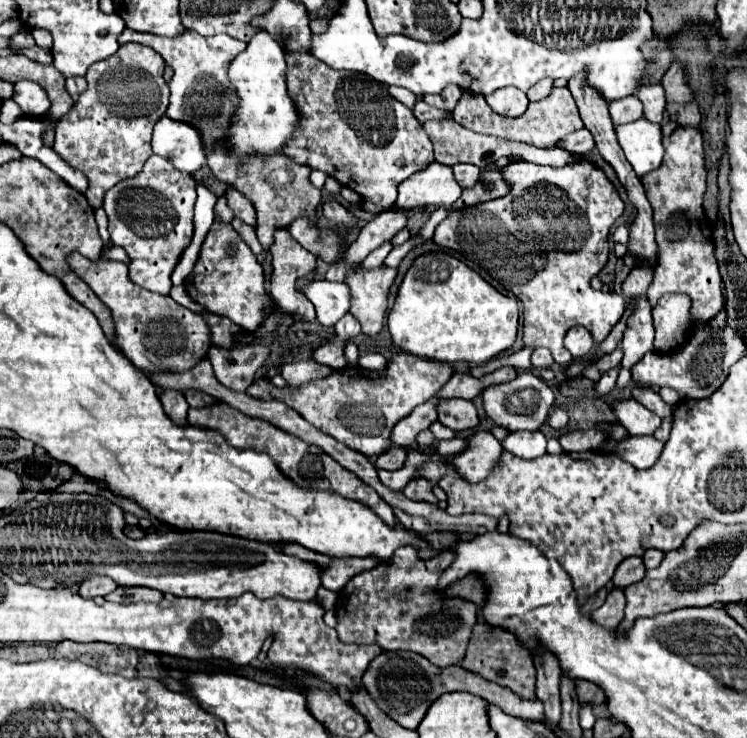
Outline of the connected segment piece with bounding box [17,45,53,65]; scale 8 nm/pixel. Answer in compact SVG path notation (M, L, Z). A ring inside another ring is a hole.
M27 47L27 49L19 49L17 53L23 53L23 55L27 55L29 59L33 59L33 61L37 61L37 63L41 63L41 65L51 65L53 63L53 57L51 57L51 51L45 51L45 49L41 49L41 47Z

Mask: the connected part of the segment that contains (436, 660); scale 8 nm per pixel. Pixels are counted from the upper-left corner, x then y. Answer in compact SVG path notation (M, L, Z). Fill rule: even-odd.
M401 547L395 551L395 557L391 563L377 565L371 571L363 571L355 575L337 595L335 613L337 613L339 625L335 629L339 633L339 639L343 643L359 643L359 645L377 643L385 651L391 651L391 649L413 651L413 653L427 657L433 665L439 665L439 667L459 665L461 659L465 657L471 629L477 623L477 605L469 601L461 601L461 599L445 601L441 599L441 593L433 589L433 585L437 585L441 573L453 563L453 559L455 555L451 551L443 551L435 559L421 561L413 547Z

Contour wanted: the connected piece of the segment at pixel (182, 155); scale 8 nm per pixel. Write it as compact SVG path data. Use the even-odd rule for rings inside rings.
M161 117L155 123L151 147L155 155L167 157L177 169L187 173L195 173L207 165L203 141L197 129L169 117Z

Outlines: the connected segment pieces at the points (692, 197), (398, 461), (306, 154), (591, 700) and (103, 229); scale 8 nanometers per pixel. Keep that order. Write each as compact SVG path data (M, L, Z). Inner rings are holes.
M677 127L669 137L663 139L665 157L659 169L641 177L645 187L647 199L653 207L653 223L655 223L655 241L659 247L659 265L655 269L655 277L651 281L651 289L647 289L647 297L651 305L657 305L663 293L687 293L691 297L691 315L699 323L711 321L723 307L725 297L721 293L721 275L719 265L713 255L713 239L711 227L703 213L703 195L707 189L707 169L705 169L705 151L703 151L703 137L699 127Z
M391 447L387 453L379 455L375 459L377 469L387 469L387 471L397 471L405 465L407 459L407 449L405 447Z
M285 53L285 63L287 89L295 101L299 125L283 153L301 165L339 167L339 175L335 169L323 169L323 173L361 193L361 209L369 213L373 205L393 207L397 185L433 161L433 145L413 111L391 97L385 83L355 71L335 71L311 53ZM347 121L357 121L357 131Z
M577 681L577 683L575 683L575 691L577 691L579 703L589 703L589 705L597 707L599 703L605 701L603 689L599 689L597 685L593 685L593 683L589 683L589 681Z
M103 208L96 209L94 211L95 221L98 225L98 232L103 240L104 244L110 241L110 235L108 232L108 218Z

